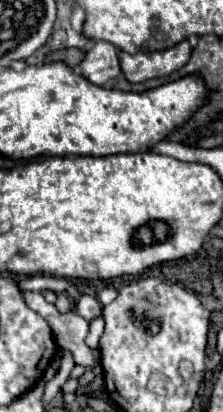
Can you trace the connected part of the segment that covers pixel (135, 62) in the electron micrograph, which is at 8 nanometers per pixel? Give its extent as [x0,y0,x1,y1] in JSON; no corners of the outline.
[119,40,191,82]

